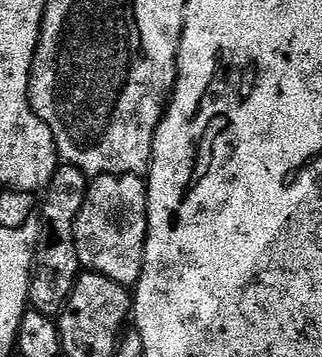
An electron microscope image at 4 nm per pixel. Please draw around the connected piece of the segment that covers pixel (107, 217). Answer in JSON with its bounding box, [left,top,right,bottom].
[76,173,148,287]

